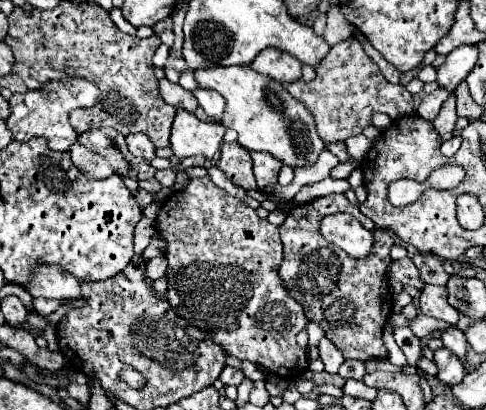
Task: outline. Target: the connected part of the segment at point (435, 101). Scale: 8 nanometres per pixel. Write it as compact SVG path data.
M446 87L434 89L432 93L428 93L428 95L422 99L422 103L420 103L420 107L418 107L416 113L418 113L422 119L432 121L432 119L438 115L438 111L440 111L442 103L446 101L446 97L450 97L450 95L452 95L452 91L446 89Z

